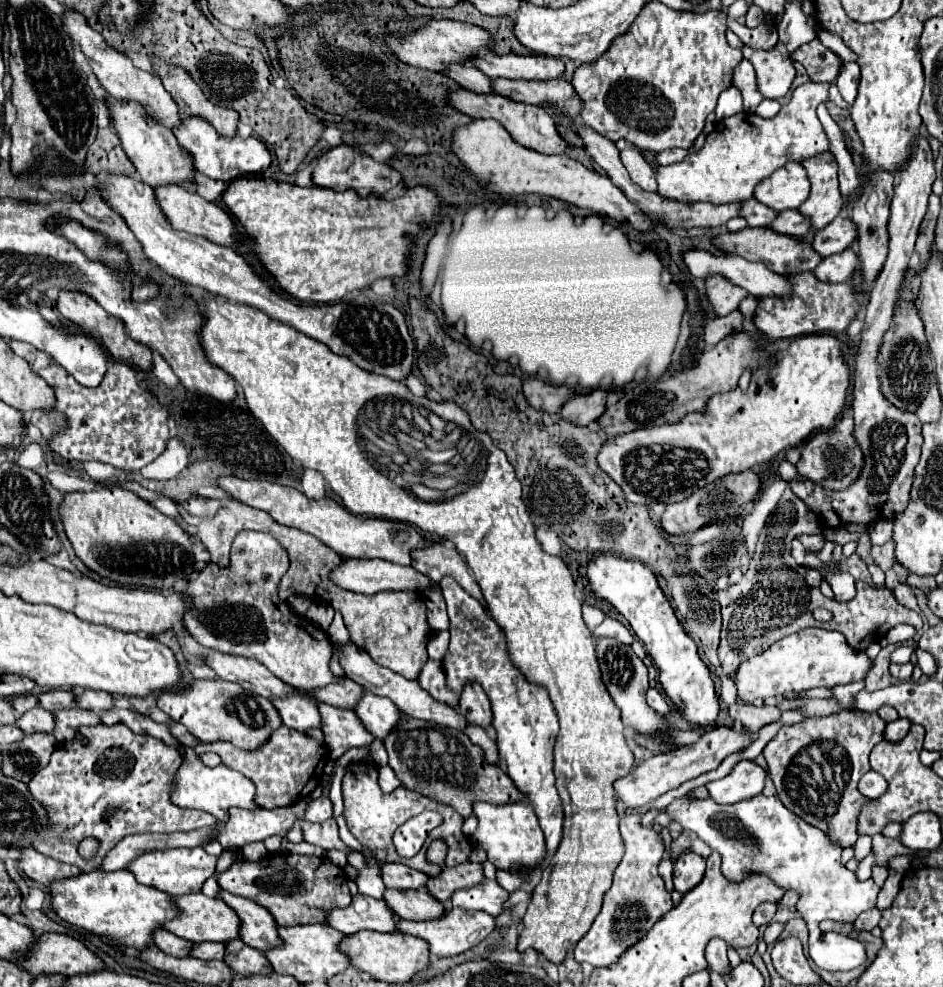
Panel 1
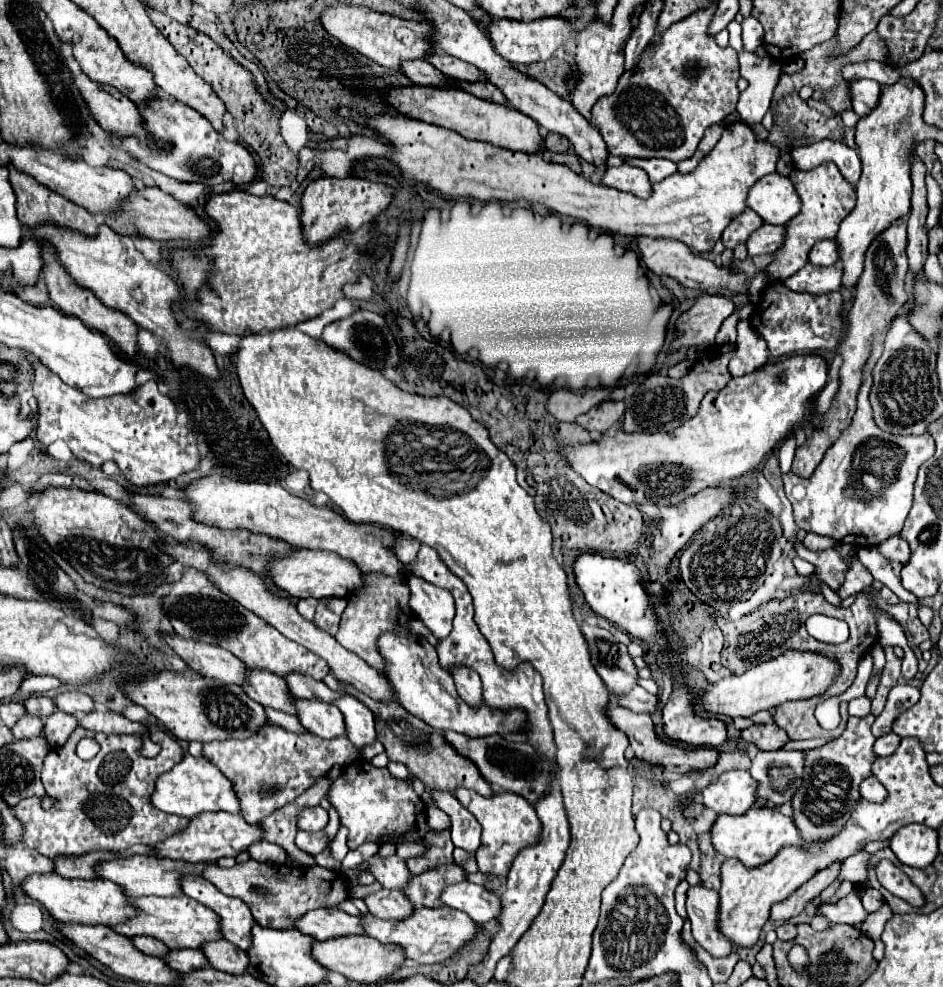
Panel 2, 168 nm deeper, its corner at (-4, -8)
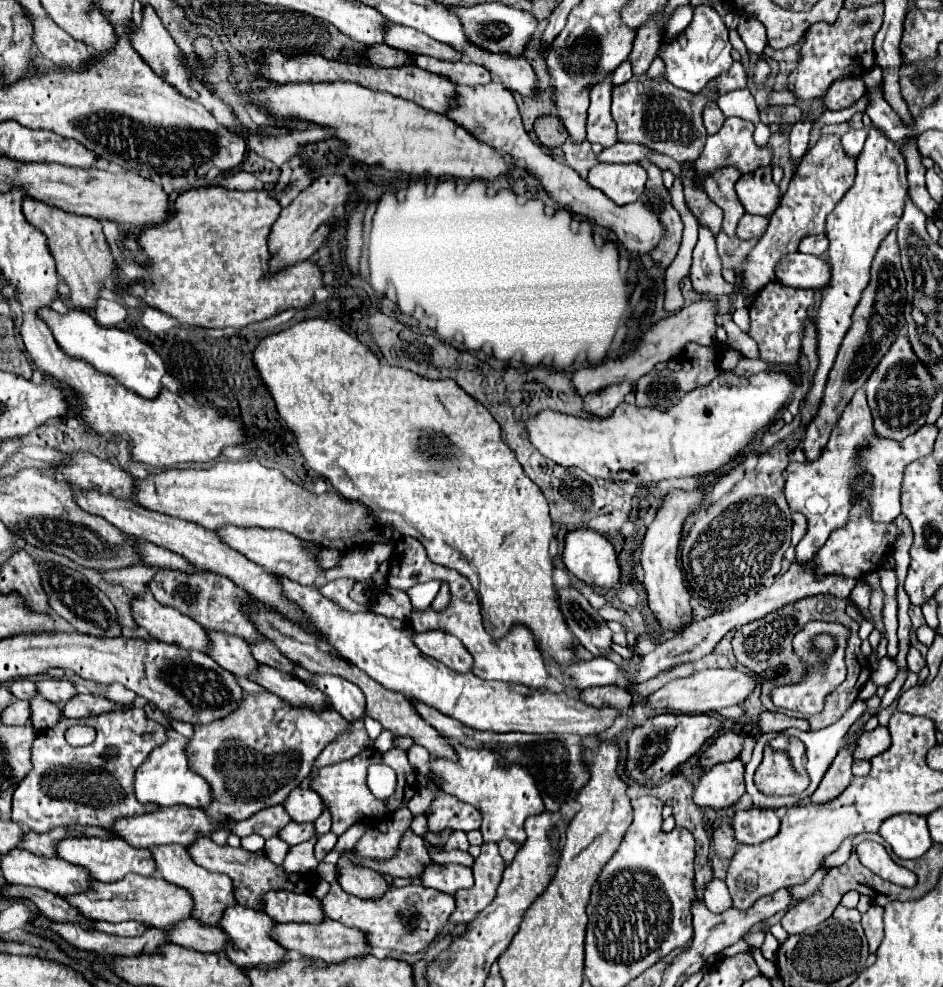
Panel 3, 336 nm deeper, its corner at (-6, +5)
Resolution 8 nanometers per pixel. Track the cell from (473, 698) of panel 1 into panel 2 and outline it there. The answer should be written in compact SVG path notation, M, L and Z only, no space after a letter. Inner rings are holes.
M453 667L449 673L453 675L457 693L459 693L459 697L463 697L463 701L469 701L469 705L477 705L479 701L483 701L481 679L473 669L469 669L469 667Z

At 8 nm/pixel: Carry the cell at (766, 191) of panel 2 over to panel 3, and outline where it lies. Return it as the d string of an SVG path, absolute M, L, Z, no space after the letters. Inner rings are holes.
M771 166L743 174L737 180L735 190L749 214L771 216L781 206L781 190L771 178Z

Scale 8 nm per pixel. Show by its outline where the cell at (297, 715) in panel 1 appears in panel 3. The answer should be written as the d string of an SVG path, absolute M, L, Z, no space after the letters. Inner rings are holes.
M209 632L209 638L213 642L213 650L209 656L233 672L237 678L249 678L261 664L253 660L253 654L249 652L249 644L237 636L229 636L223 632Z

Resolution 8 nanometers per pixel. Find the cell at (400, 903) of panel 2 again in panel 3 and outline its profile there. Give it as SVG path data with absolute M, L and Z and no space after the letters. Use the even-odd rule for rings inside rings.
M349 864L347 868L337 868L337 880L347 894L371 900L377 900L377 896L383 896L391 888L379 872L353 864Z

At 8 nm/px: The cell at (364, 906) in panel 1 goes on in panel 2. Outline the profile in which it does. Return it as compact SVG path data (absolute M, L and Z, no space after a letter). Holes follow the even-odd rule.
M328 908L308 911L301 919L295 921L293 927L319 941L363 933L363 929L359 929L359 917L351 917L341 910Z

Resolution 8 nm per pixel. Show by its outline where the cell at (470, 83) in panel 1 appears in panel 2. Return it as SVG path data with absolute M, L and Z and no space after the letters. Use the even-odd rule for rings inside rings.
M425 59L403 61L399 71L413 83L413 85L431 85L431 87L447 87L447 79L441 77L439 71L431 69Z

